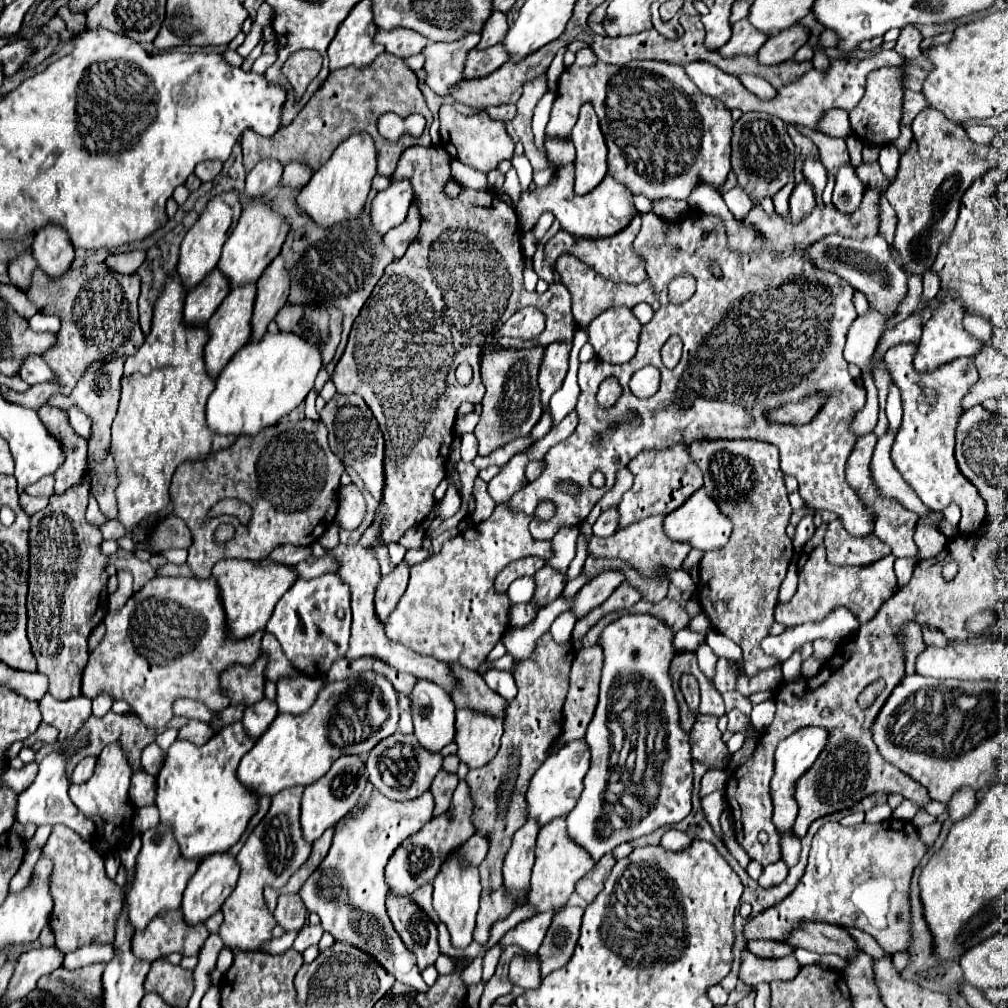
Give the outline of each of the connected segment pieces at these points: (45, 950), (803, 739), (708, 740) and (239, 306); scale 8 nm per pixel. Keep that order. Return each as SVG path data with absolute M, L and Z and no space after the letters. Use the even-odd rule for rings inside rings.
M38 947L38 949L28 949L20 955L8 993L4 997L4 1003L16 1001L12 995L28 995L28 991L36 989L36 983L42 975L58 969L62 965L64 953L58 947Z
M804 727L804 729L798 729L794 735L786 737L778 745L776 755L774 755L776 767L774 767L774 777L770 783L770 797L774 803L774 825L784 835L782 837L782 859L788 867L794 867L800 857L800 841L790 831L792 823L796 821L796 813L798 813L798 803L794 799L796 781L812 767L812 763L816 761L820 751L826 747L826 743L828 743L828 731L824 731L822 727Z
M700 715L692 733L690 733L690 745L692 745L692 757L700 763L706 763L710 769L726 769L730 753L722 741L722 733L716 727L718 717L712 715Z
M244 283L244 287L234 287L230 295L222 301L222 305L216 309L216 313L210 317L208 321L210 341L204 349L204 361L206 361L206 369L210 375L218 375L226 367L230 357L250 341L250 335L252 335L250 321L252 321L254 299L256 299L256 283Z

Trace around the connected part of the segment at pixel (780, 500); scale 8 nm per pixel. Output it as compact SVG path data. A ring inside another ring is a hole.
M698 439L690 443L690 455L704 473L704 489L718 503L720 511L730 517L734 531L730 541L716 549L706 551L700 561L700 583L698 583L698 603L702 611L712 621L712 627L732 639L744 653L744 671L748 677L760 671L776 667L780 661L764 655L760 641L768 635L774 623L774 607L778 605L778 589L786 577L788 563L792 559L792 541L786 535L786 525L790 521L790 503L786 487L782 483L782 471L778 463L778 449L770 443L754 439Z

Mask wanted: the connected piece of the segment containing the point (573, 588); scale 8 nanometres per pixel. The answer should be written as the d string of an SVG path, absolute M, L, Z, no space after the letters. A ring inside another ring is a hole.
M580 575L577 578L568 581L560 598L565 599L574 596L590 580L591 578Z

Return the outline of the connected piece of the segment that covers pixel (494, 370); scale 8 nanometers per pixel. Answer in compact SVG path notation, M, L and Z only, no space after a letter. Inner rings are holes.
M496 339L484 345L484 353L480 353L480 375L486 387L486 395L482 401L480 423L474 429L480 455L490 455L504 443L520 435L530 435L532 427L538 423L542 415L542 403L536 375L540 369L542 355L544 347L540 345L530 349L502 349Z

